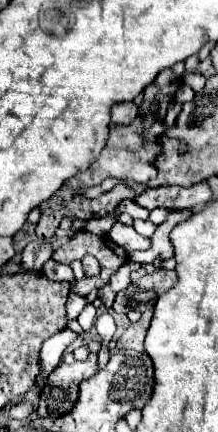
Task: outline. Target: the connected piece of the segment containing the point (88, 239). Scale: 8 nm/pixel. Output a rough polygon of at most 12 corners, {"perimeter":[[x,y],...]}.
{"perimeter":[[77,231],[53,251],[57,263],[93,255],[101,273],[75,283],[81,297],[107,285],[127,253],[105,235]]}

